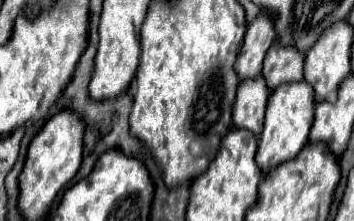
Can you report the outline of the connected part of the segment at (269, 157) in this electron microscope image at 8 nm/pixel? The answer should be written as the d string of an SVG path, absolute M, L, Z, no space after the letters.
M289 82L279 86L279 90L273 90L269 102L267 102L267 114L265 114L265 128L259 136L259 148L257 148L257 166L263 172L275 170L279 164L295 158L299 150L307 144L309 130L313 126L313 112L315 112L315 98L311 86L301 82Z

